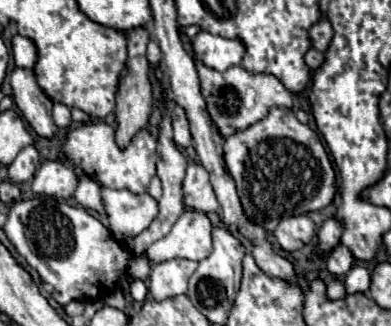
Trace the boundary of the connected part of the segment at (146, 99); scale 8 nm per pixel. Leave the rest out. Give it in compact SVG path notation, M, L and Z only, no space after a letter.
M134 29L134 33L128 35L128 59L126 67L118 81L116 91L116 119L118 119L118 133L116 141L120 147L126 147L130 139L148 123L148 117L152 113L152 87L150 87L150 63L146 59L146 45L150 41L150 33L146 29Z

